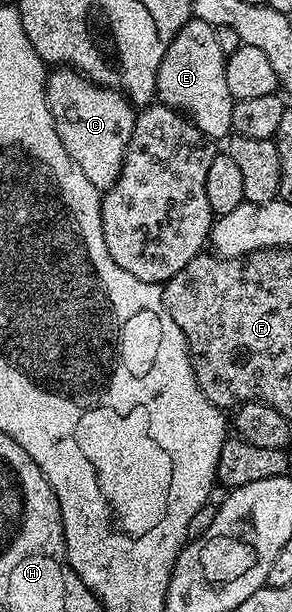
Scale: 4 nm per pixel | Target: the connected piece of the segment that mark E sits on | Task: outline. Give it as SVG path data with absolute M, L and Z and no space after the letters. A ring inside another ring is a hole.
M192 17L165 49L155 74L158 102L191 120L191 124L211 141L223 141L232 134L231 118L235 99L229 93L229 85L225 85L223 74L226 64L226 58L217 45L215 28Z

